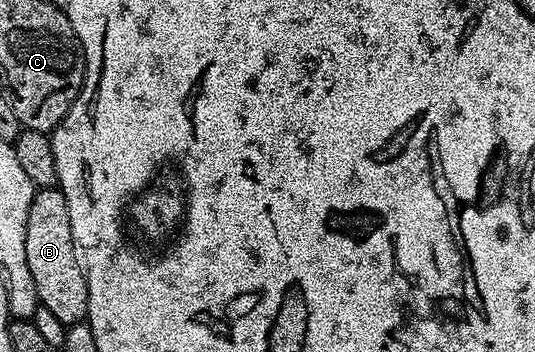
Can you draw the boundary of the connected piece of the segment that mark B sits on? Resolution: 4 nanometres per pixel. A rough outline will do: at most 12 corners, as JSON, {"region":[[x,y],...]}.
{"region":[[58,187],[37,188],[26,267],[65,327],[87,318],[88,280]]}

